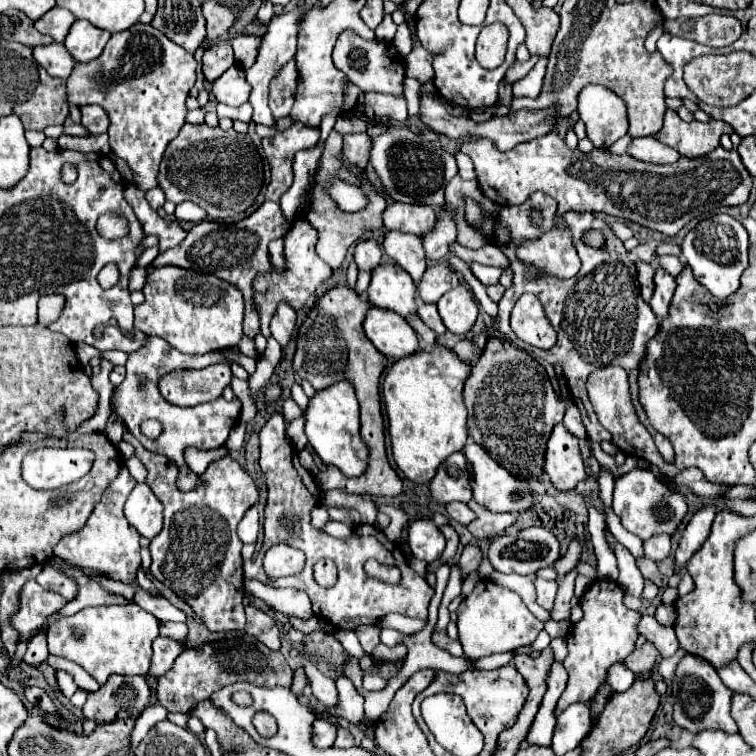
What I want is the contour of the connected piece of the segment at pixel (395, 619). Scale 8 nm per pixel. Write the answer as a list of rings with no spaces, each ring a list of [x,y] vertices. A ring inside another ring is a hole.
[[[391,613],[379,621],[379,626],[380,623],[382,628],[392,628],[406,635],[410,635],[424,629],[428,621],[410,618],[401,614]]]

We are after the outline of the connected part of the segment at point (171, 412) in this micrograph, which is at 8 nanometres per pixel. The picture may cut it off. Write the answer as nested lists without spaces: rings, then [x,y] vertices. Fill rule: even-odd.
[[[148,335],[144,345],[128,355],[128,363],[126,363],[126,379],[114,387],[114,393],[110,397],[110,405],[112,411],[124,421],[124,425],[128,427],[128,431],[132,431],[132,435],[136,435],[136,439],[150,451],[156,455],[164,455],[168,457],[172,463],[176,463],[178,467],[178,477],[176,484],[180,491],[192,491],[198,481],[200,475],[194,473],[184,457],[184,451],[188,447],[196,447],[202,451],[208,449],[216,449],[222,447],[228,439],[230,429],[236,425],[240,411],[242,411],[242,403],[238,397],[234,397],[230,403],[222,397],[214,399],[212,403],[200,403],[194,407],[178,407],[168,403],[160,391],[158,391],[158,381],[164,377],[164,373],[180,369],[180,367],[188,367],[188,369],[202,369],[214,363],[228,363],[226,359],[226,351],[234,351],[240,355],[238,347],[228,347],[228,349],[220,349],[220,351],[212,351],[206,355],[184,355],[180,351],[176,351],[174,347],[170,347],[162,337],[158,335]],[[148,419],[156,419],[162,423],[162,433],[158,439],[148,439],[142,431],[140,425]]]

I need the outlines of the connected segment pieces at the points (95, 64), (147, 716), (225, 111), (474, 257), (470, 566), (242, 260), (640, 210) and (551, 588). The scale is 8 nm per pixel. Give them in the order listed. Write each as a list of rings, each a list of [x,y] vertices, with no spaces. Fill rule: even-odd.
[[[136,23],[126,31],[114,33],[98,59],[74,65],[66,79],[66,101],[76,107],[96,103],[108,113],[112,153],[128,163],[134,175],[134,185],[146,193],[158,187],[156,175],[162,153],[186,123],[184,101],[194,83],[194,57],[152,25]],[[102,73],[112,85],[102,87]]]
[[[154,701],[154,705],[146,707],[146,709],[142,711],[142,715],[138,717],[136,727],[134,727],[132,735],[130,735],[130,747],[132,747],[132,749],[136,749],[136,747],[140,745],[140,741],[148,735],[150,727],[152,727],[152,725],[156,725],[158,721],[166,719],[166,715],[168,715],[168,711],[160,705],[160,701]]]
[[[244,103],[240,107],[228,107],[228,105],[216,105],[216,111],[218,111],[218,118],[227,117],[230,119],[240,119],[240,121],[250,121],[252,117],[252,107],[250,103]]]
[[[454,241],[450,247],[450,253],[464,259],[466,263],[480,263],[480,265],[494,265],[494,267],[510,267],[510,261],[508,257],[504,255],[504,251],[500,251],[496,245],[490,245],[486,243],[484,247],[480,249],[468,249],[468,247],[462,247],[458,241]]]
[[[466,545],[464,551],[462,551],[462,555],[460,555],[460,561],[458,561],[458,565],[462,567],[464,577],[466,577],[470,571],[476,571],[476,569],[480,567],[482,559],[484,559],[484,553],[480,551],[480,547],[476,547],[476,545]]]
[[[264,201],[250,217],[232,223],[232,225],[224,225],[218,221],[200,221],[198,225],[194,225],[186,239],[178,245],[172,247],[164,253],[160,253],[152,265],[176,265],[176,267],[186,267],[186,269],[194,269],[194,271],[202,271],[202,273],[210,273],[216,275],[218,279],[228,281],[230,285],[234,285],[236,289],[242,291],[244,295],[244,303],[246,303],[246,313],[244,313],[244,335],[254,339],[260,333],[260,315],[256,311],[256,303],[254,303],[254,279],[262,273],[270,271],[270,251],[268,245],[274,239],[280,239],[288,233],[290,223],[284,217],[280,203],[274,201]]]
[[[556,133],[520,143],[504,153],[490,139],[466,139],[458,151],[472,159],[484,195],[500,205],[520,205],[540,189],[558,201],[558,213],[606,213],[670,237],[704,211],[746,203],[752,189],[752,177],[740,163],[736,149],[724,147],[696,159],[682,157],[672,165],[640,163],[630,155],[612,155],[606,149],[594,149],[588,155],[570,151]]]
[[[536,579],[534,581],[536,591],[538,591],[538,605],[544,607],[546,611],[552,611],[556,593],[558,593],[558,581],[548,581],[548,579]]]

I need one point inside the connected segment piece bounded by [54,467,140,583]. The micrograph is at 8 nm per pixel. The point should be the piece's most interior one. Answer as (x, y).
(107, 542)

